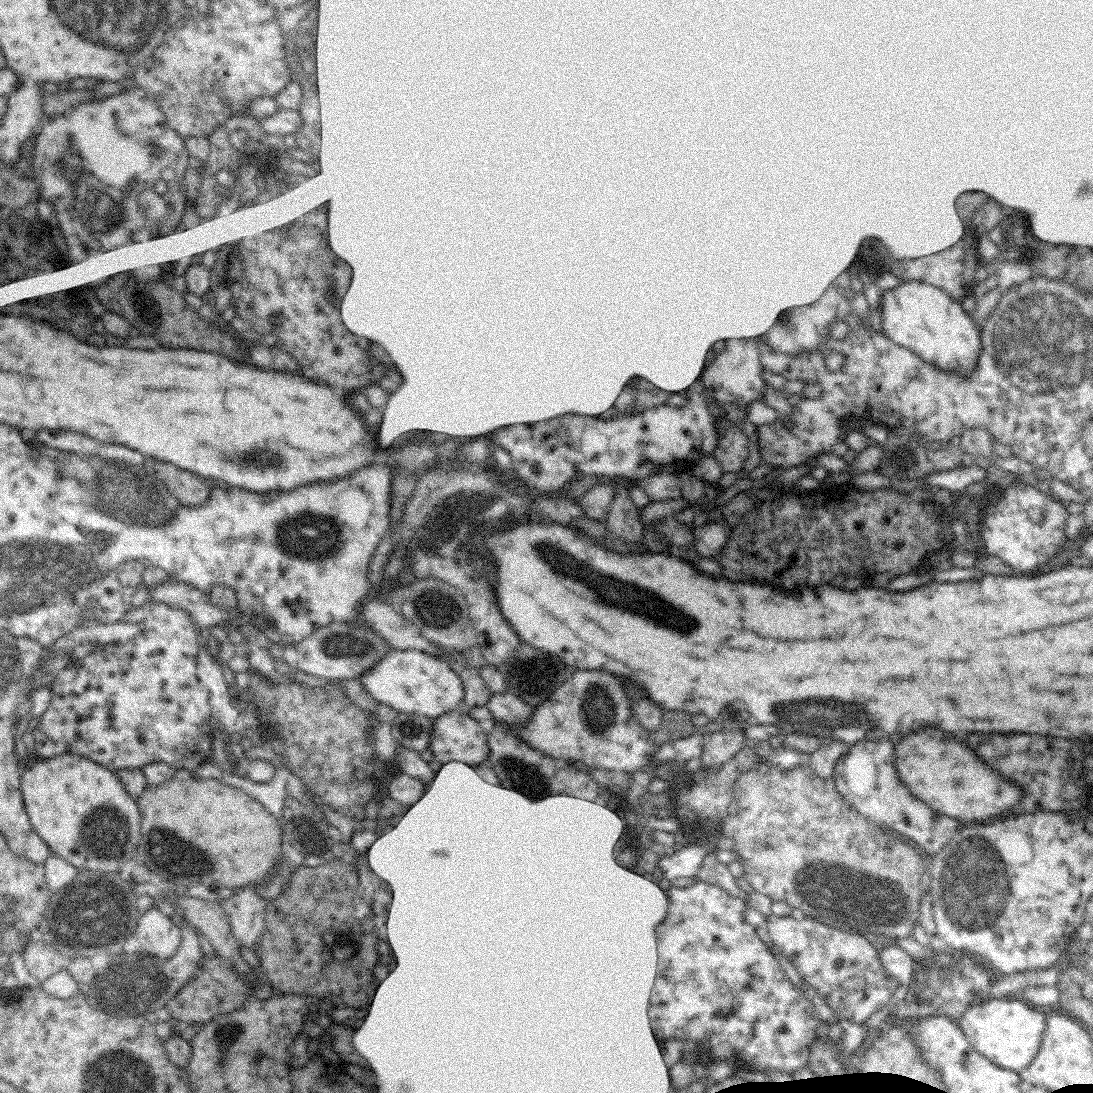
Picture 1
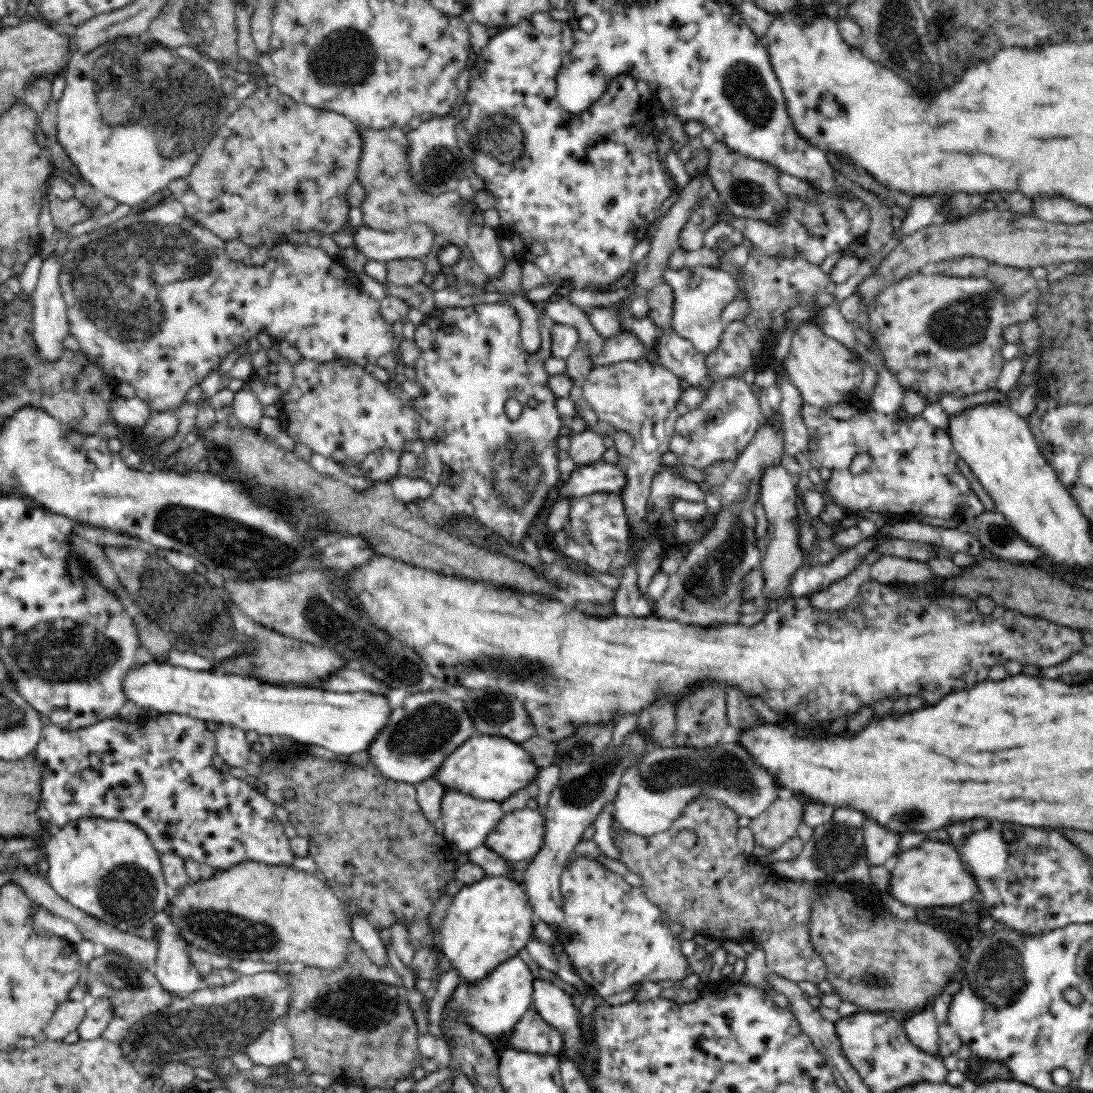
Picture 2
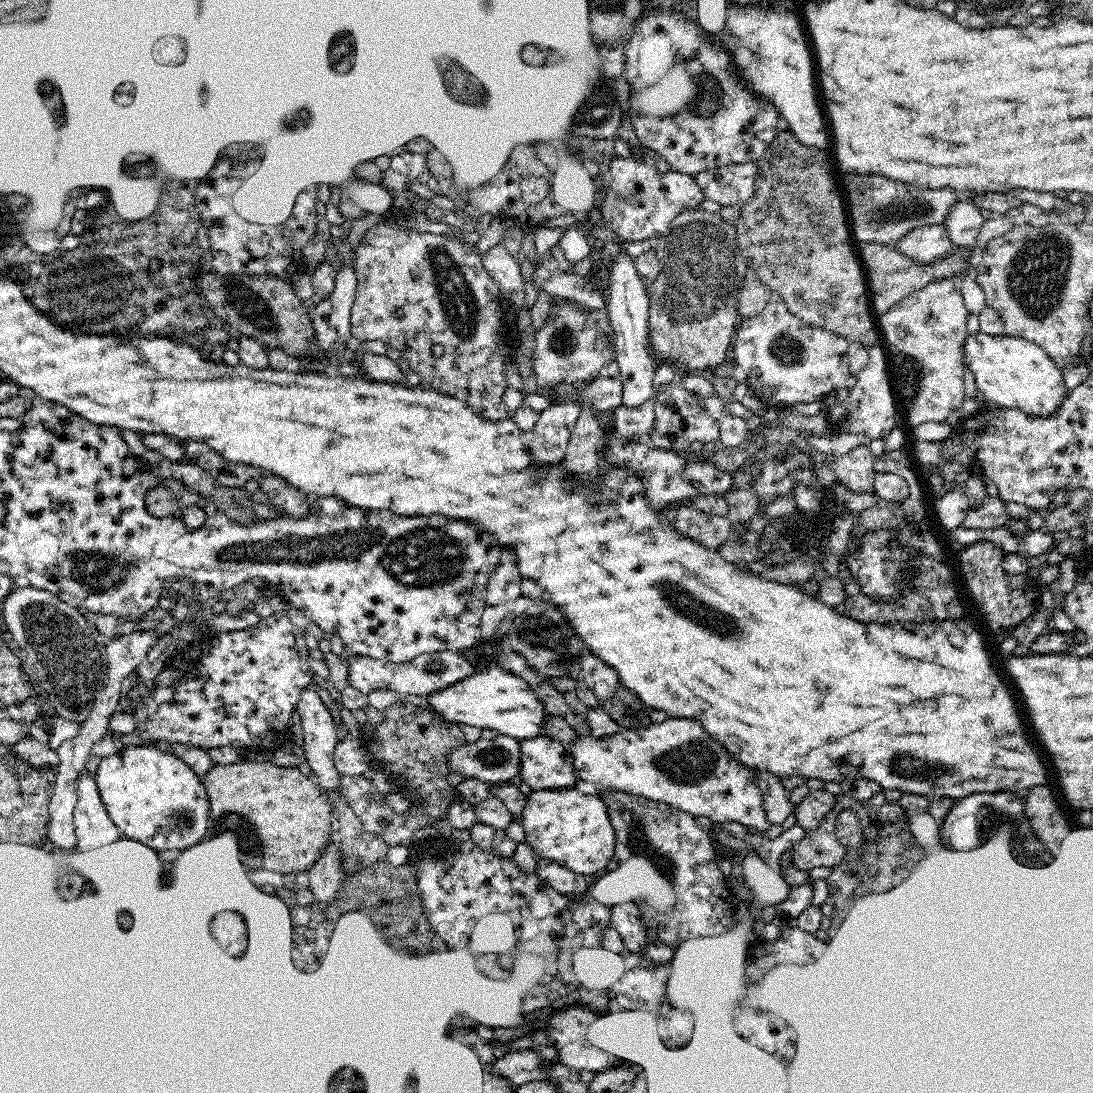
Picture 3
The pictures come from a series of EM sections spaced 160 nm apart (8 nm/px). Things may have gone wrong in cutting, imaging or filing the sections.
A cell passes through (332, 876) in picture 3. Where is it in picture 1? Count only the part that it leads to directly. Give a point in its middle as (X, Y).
(246, 909)

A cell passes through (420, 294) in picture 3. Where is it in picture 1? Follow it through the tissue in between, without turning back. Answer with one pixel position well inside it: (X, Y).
(312, 288)

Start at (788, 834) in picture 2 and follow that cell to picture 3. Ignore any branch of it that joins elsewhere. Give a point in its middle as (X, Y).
(814, 809)

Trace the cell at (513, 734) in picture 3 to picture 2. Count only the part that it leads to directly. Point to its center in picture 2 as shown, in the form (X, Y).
(491, 768)

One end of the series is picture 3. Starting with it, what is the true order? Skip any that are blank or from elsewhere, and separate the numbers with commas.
3, 1, 2

